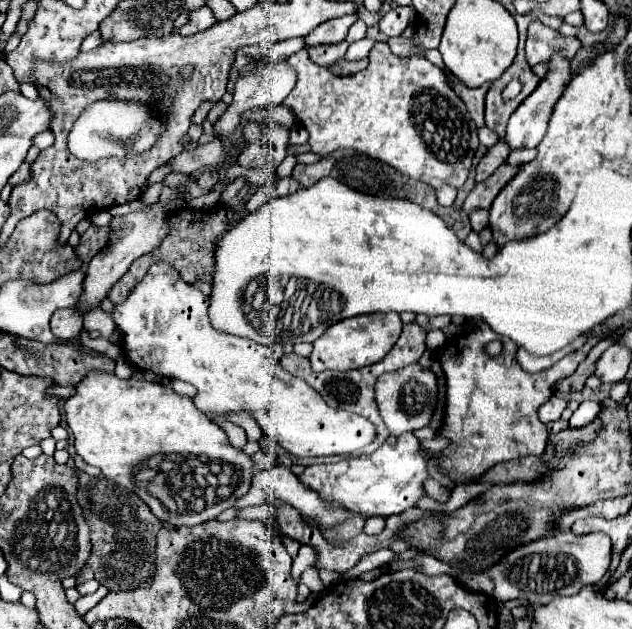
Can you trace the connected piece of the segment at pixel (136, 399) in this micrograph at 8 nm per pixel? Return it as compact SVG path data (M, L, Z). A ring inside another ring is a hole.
M94 370L76 384L76 394L64 402L64 414L74 434L76 454L86 464L100 468L106 478L136 492L156 518L170 520L174 526L196 526L212 520L250 488L250 456L230 446L218 424L210 422L188 396L180 396L168 386L136 378L120 380L116 374ZM186 454L232 462L240 476L236 490L226 500L204 508L204 488L196 480L194 468L186 464ZM202 510L204 514L186 514Z

